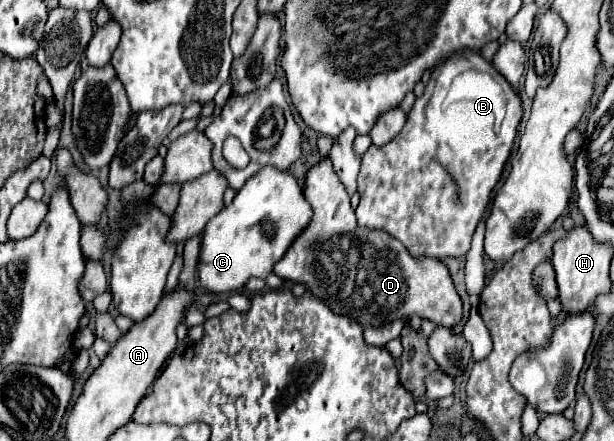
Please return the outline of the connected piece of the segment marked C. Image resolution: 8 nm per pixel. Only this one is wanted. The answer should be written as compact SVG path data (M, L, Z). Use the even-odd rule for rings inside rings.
M275 168L259 170L255 178L241 186L233 202L207 222L197 264L199 284L209 292L221 294L243 290L249 278L267 278L295 236L309 224L311 214L311 206L295 176Z

